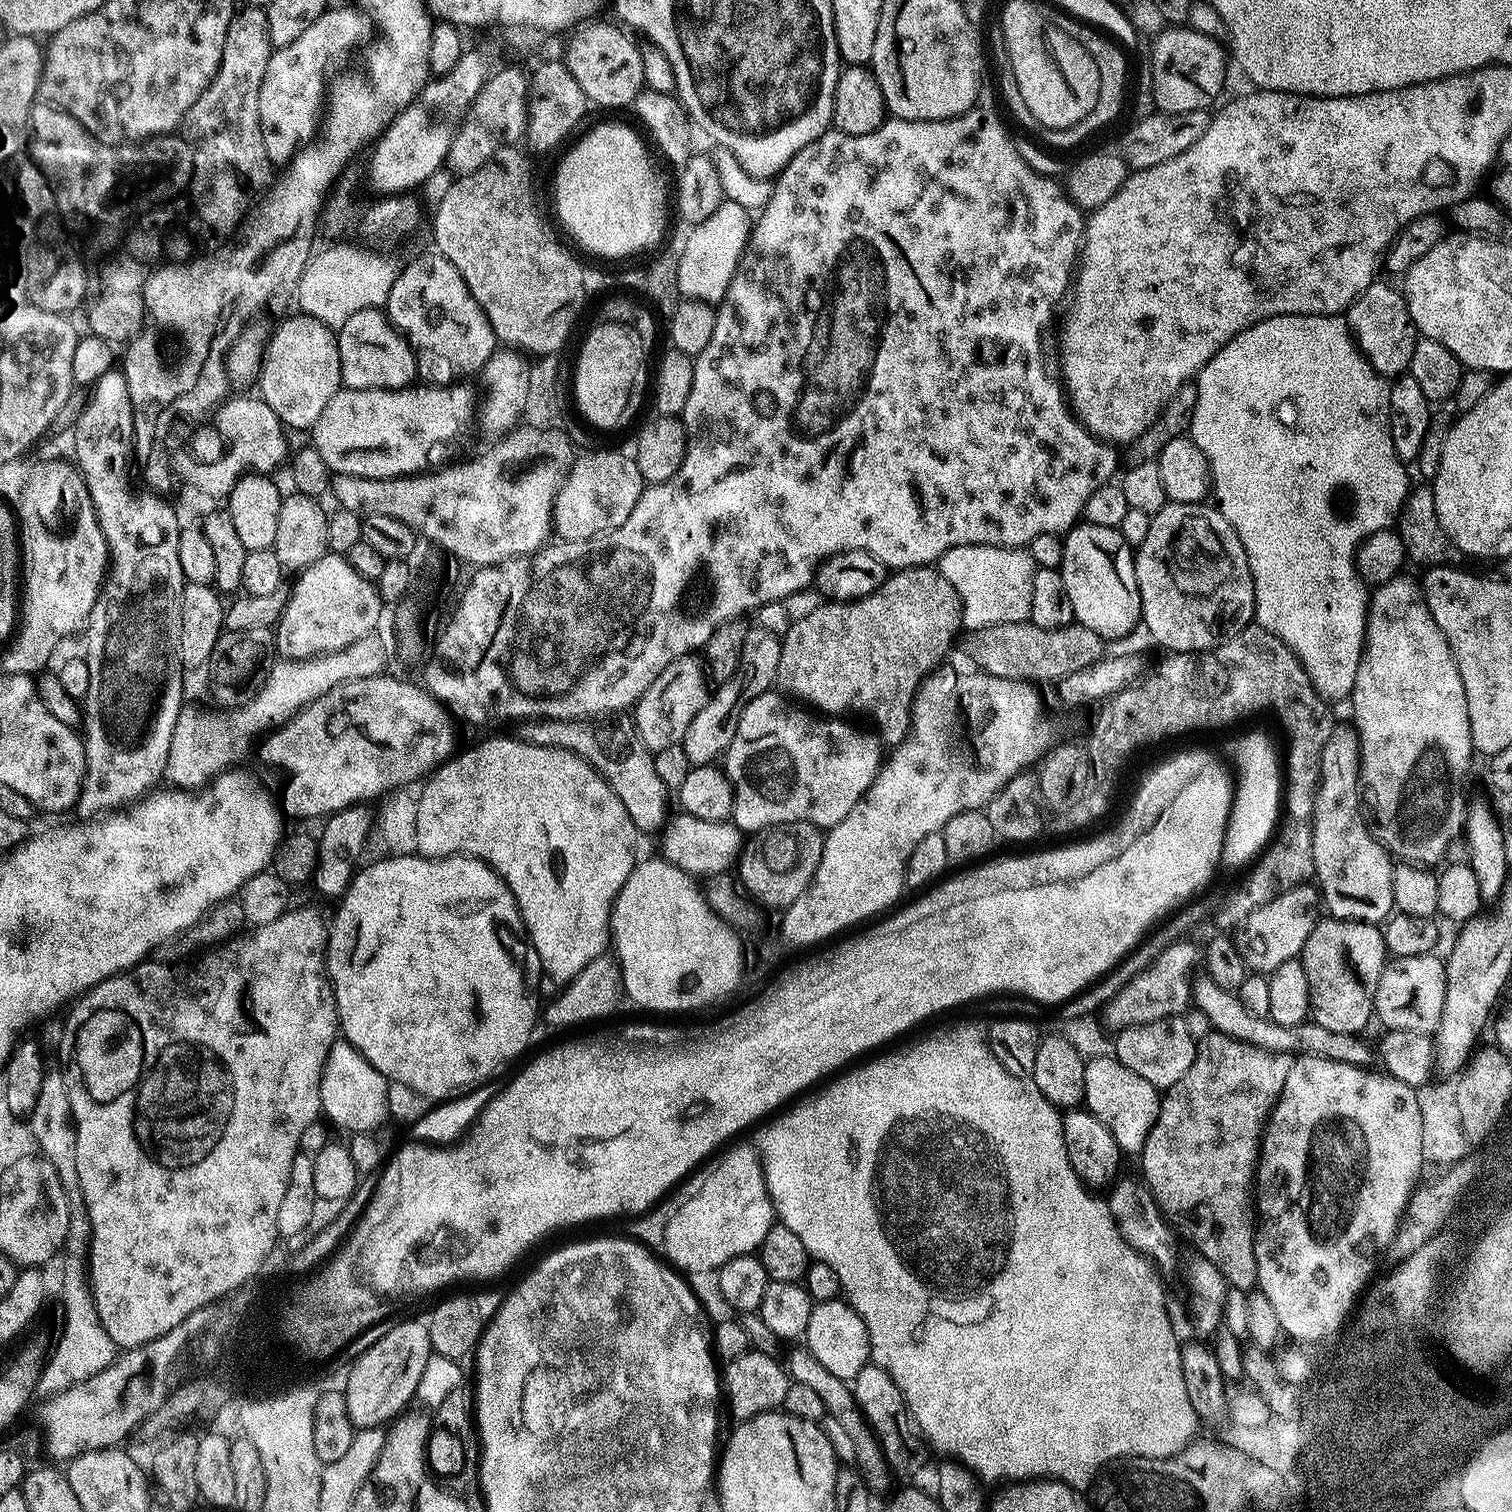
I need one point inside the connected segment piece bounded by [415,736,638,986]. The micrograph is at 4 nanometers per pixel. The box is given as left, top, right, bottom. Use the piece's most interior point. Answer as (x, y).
(544, 820)

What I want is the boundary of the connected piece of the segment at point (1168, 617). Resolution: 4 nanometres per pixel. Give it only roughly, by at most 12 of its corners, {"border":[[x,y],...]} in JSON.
{"border":[[1211,503],[1135,549],[1143,627],[1191,653],[1253,623],[1250,562]]}

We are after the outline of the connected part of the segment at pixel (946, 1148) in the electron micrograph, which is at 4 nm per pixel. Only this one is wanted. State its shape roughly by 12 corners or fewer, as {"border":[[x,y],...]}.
{"border":[[976,1024],[769,1119],[779,1223],[972,1476],[1198,1421],[1165,1281]]}

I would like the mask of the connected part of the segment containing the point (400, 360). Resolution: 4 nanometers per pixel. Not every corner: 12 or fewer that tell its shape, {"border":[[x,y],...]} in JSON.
{"border":[[381,309],[336,341],[343,387],[406,388],[415,352]]}

